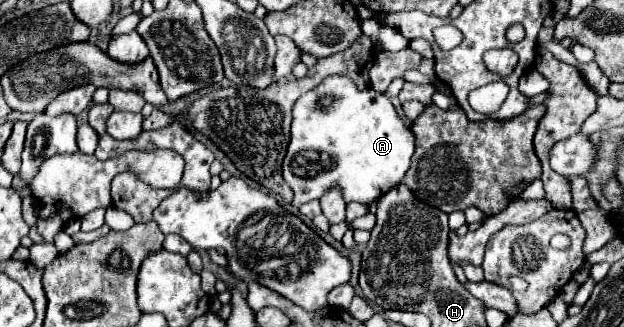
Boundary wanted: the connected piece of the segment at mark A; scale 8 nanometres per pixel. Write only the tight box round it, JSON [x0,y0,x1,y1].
[283,76,415,206]

